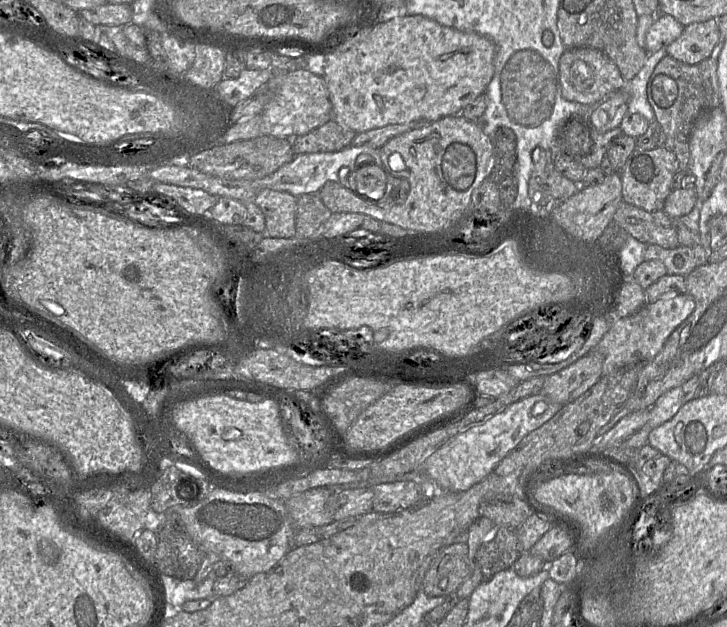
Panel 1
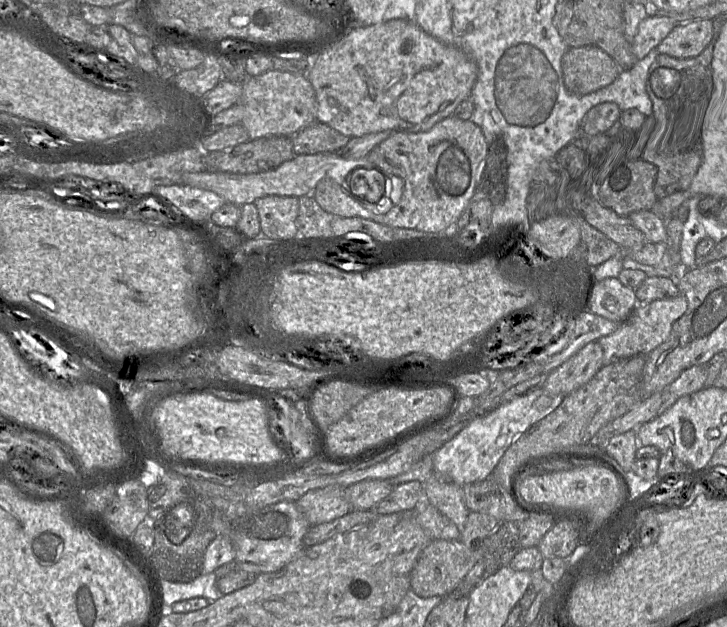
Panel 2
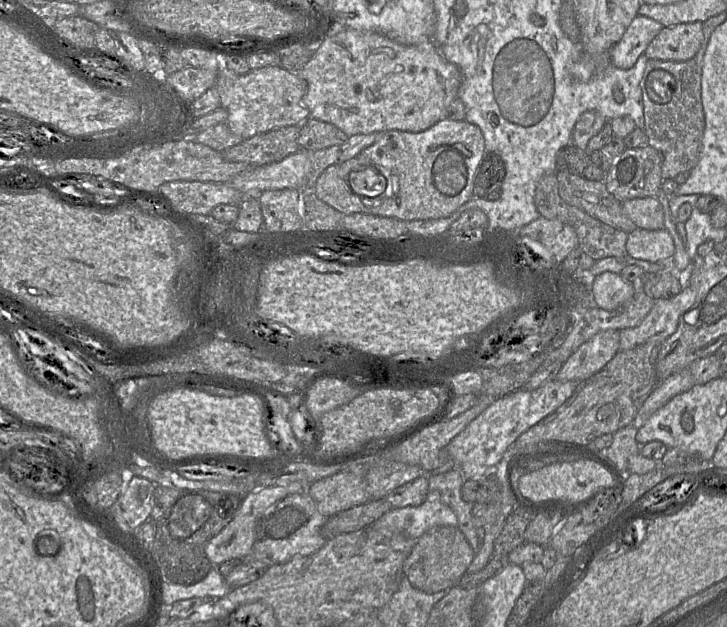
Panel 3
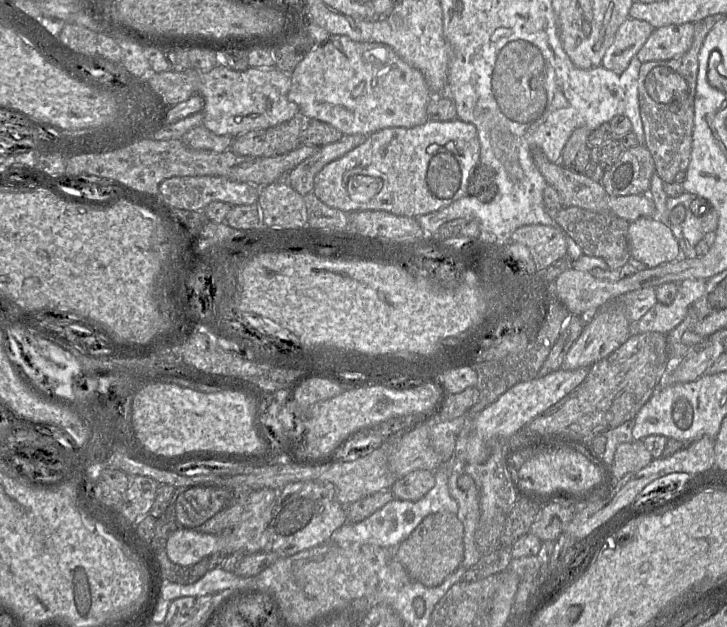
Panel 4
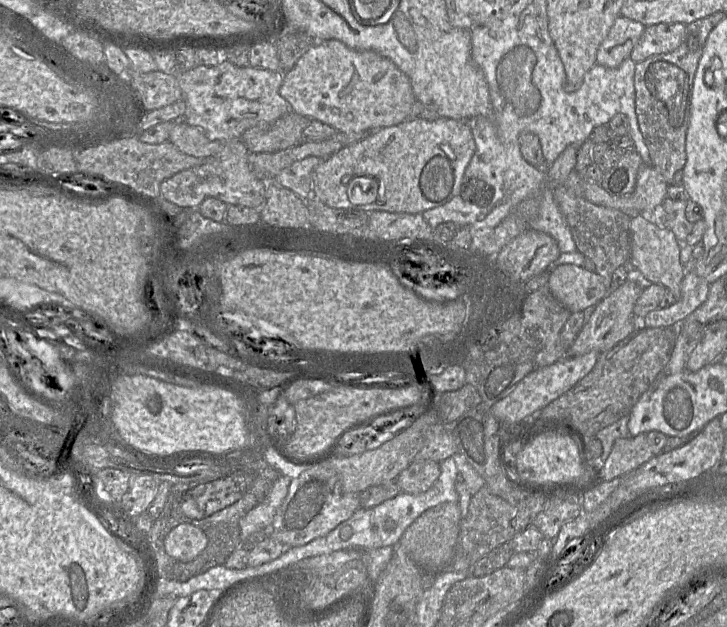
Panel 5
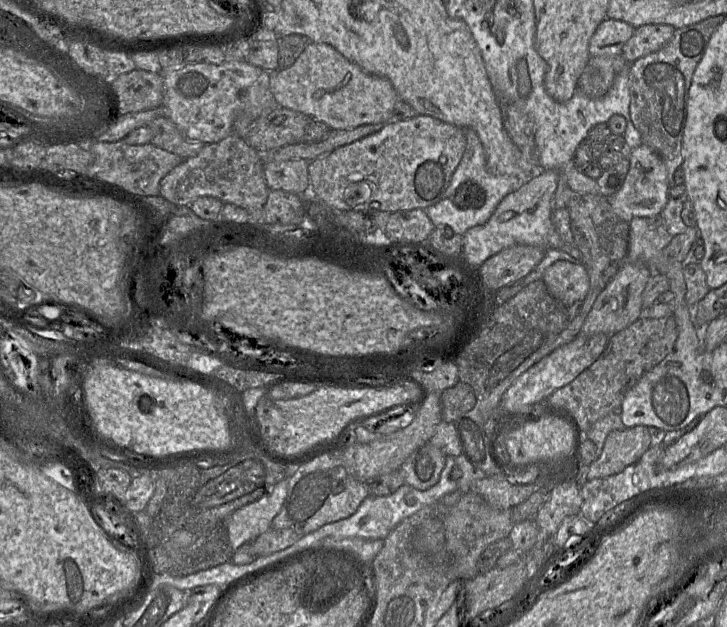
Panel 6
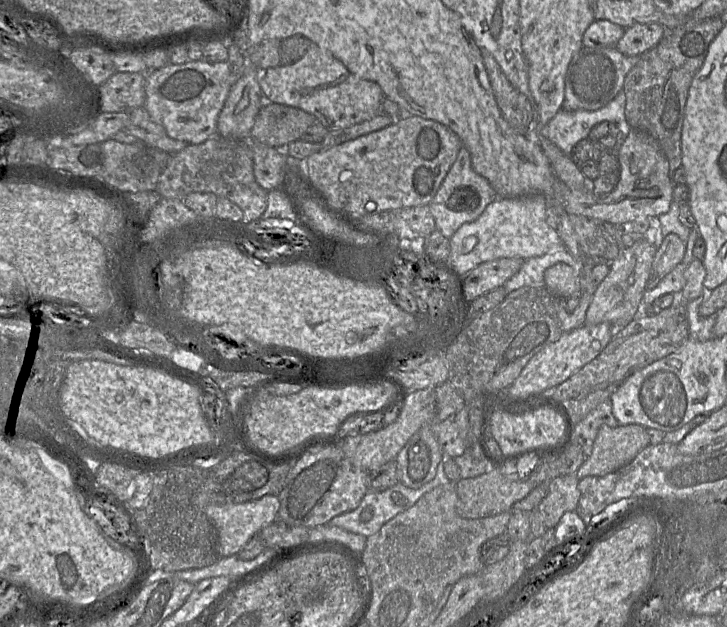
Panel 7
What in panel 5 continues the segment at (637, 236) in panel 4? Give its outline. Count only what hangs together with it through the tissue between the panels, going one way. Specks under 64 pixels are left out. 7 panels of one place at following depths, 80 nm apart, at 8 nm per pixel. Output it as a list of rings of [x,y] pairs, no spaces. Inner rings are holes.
[[[652,213],[631,216],[628,263],[637,269],[646,281],[658,283],[671,290],[676,300],[681,297],[681,284],[685,275],[685,267],[680,261],[680,251],[680,242],[675,234],[666,226],[656,223]]]

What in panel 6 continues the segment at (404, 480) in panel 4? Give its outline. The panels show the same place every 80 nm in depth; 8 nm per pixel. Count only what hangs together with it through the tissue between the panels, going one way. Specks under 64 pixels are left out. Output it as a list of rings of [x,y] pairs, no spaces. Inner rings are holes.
[[[430,442],[414,451],[399,468],[405,484],[418,490],[433,487],[445,467],[446,454]]]

